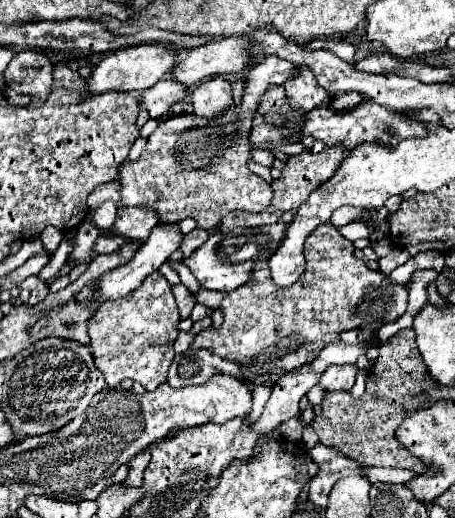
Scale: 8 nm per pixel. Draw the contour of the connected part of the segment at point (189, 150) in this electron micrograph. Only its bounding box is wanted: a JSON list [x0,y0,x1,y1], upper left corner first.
[118,55,296,231]

